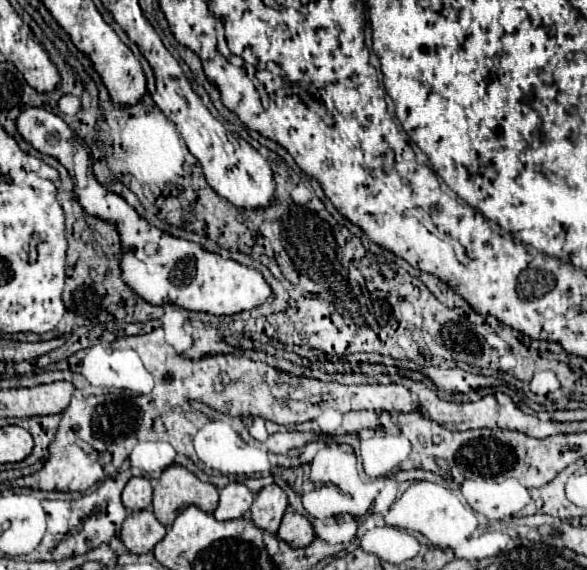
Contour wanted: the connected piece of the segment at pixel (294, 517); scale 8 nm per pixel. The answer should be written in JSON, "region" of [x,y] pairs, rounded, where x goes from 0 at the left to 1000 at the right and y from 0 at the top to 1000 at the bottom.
{"region":[[[487,898],[474,930],[474,944],[494,961],[521,961],[535,947],[535,926],[521,905],[508,898]]]}

